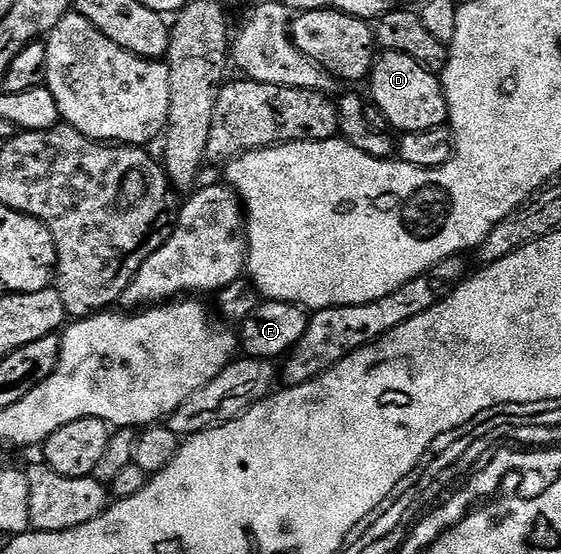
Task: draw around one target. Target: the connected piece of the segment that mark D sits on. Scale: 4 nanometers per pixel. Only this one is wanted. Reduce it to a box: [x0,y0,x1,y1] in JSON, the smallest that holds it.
[372,52,449,133]

